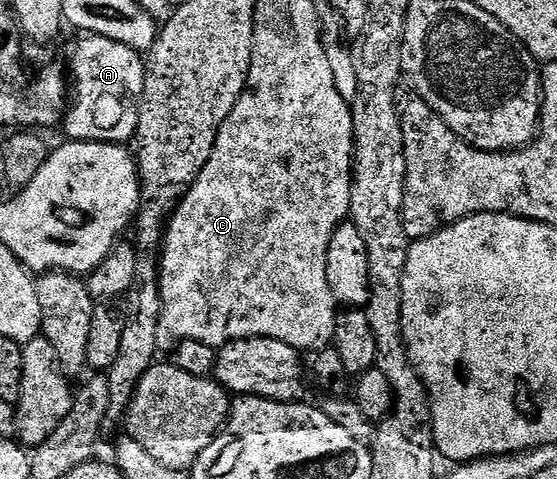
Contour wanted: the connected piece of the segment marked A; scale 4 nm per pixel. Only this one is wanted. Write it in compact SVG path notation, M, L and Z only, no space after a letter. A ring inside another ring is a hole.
M90 35L79 39L71 53L69 65L69 104L63 114L61 129L67 132L66 140L97 141L105 145L126 146L137 131L139 118L139 97L143 94L144 58L136 51L124 45L115 45L111 39Z

